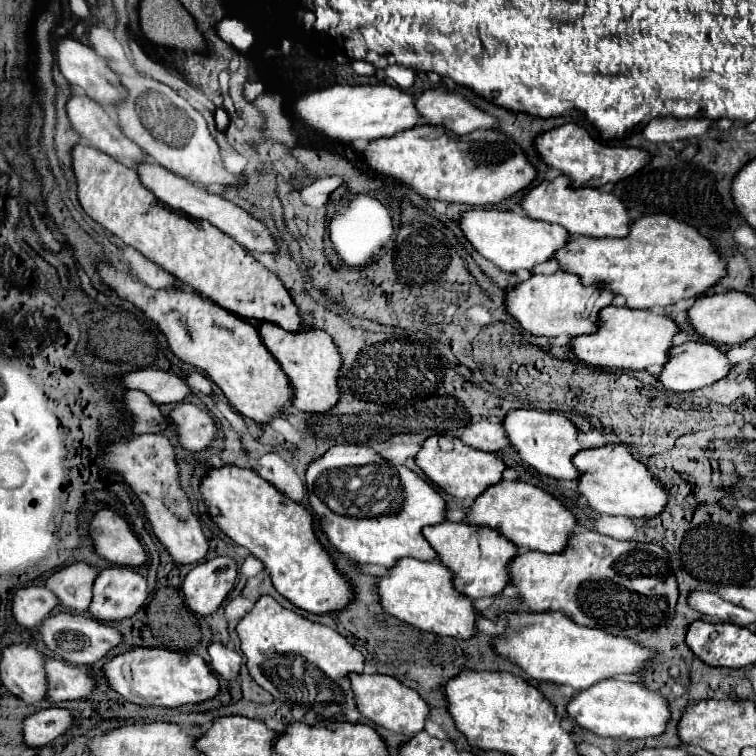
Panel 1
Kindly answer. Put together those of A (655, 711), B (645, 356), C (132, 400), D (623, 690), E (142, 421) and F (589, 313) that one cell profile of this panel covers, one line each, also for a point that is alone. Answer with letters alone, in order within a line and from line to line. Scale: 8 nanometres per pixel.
A D
B
C E
F

